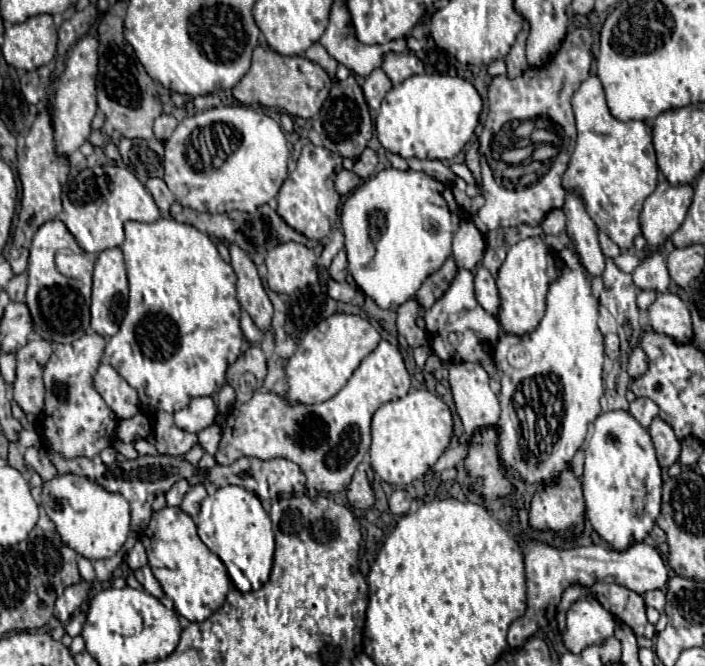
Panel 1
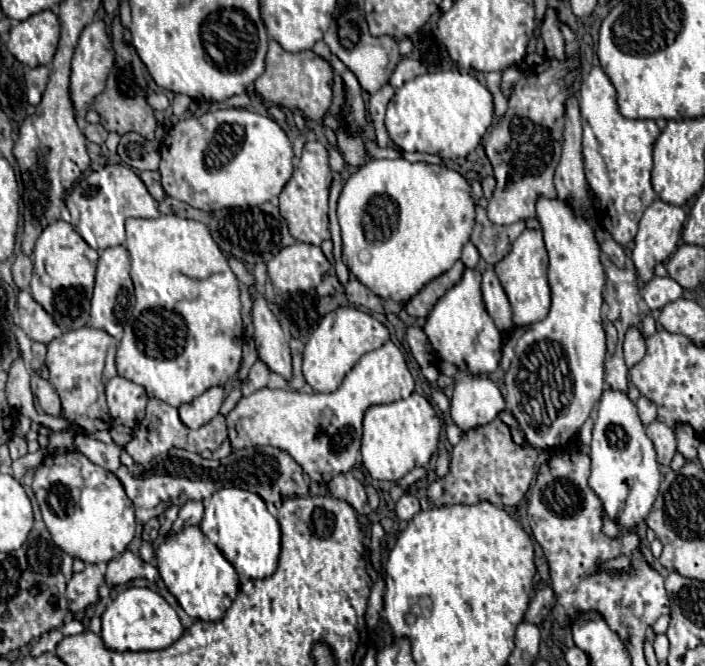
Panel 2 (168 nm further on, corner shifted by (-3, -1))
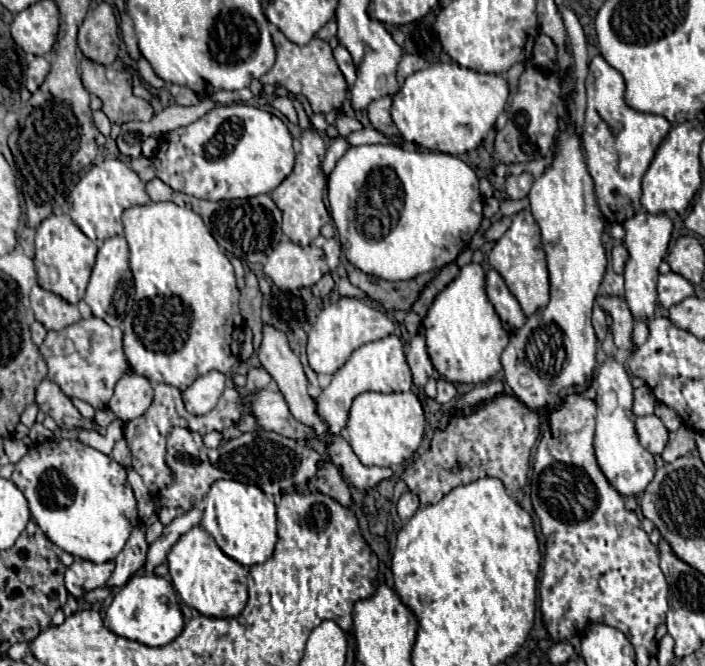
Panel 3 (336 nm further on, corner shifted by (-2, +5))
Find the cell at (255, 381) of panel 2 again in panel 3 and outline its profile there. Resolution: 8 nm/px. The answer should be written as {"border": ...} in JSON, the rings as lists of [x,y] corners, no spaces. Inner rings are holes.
{"border":[[[252,367],[252,369],[248,371],[246,379],[248,379],[248,381],[246,381],[246,389],[248,389],[248,391],[264,389],[264,387],[268,387],[270,381],[272,381],[270,373],[268,373],[266,369],[262,369],[262,367]]]}

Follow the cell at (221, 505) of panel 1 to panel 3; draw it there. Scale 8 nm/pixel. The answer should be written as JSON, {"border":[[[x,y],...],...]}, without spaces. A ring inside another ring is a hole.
{"border":[[[220,479],[212,485],[204,501],[203,517],[200,526],[204,527],[218,543],[218,547],[238,561],[240,565],[258,565],[272,557],[276,537],[276,511],[274,501],[268,499],[260,487],[244,485],[233,479]]]}

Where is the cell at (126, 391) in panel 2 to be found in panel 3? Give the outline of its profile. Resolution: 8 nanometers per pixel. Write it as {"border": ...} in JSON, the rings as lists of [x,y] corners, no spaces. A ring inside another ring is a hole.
{"border":[[[128,371],[118,379],[108,407],[118,419],[128,423],[140,417],[150,407],[150,403],[152,403],[150,381],[142,375],[136,375],[134,371]]]}

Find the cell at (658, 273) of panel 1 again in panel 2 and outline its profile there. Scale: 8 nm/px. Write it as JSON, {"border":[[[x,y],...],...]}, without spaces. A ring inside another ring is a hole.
{"border":[[[655,277],[643,287],[643,299],[651,311],[661,311],[671,301],[677,301],[683,293],[683,287],[671,277]]]}

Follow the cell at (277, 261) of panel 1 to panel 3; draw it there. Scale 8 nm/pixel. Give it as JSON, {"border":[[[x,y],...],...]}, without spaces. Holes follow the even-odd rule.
{"border":[[[286,239],[280,245],[276,245],[268,254],[266,265],[264,265],[264,273],[280,289],[292,291],[300,289],[300,287],[312,287],[314,283],[318,283],[322,279],[322,275],[334,271],[336,267],[338,267],[338,245],[336,245],[334,239],[326,239],[326,249],[318,247],[318,245],[300,247],[300,245]]]}

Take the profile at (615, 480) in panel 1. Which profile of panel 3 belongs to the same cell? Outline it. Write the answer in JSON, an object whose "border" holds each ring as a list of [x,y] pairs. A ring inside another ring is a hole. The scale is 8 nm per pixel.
{"border":[[[606,359],[604,365],[598,367],[596,375],[596,435],[594,435],[594,451],[596,451],[596,461],[608,483],[622,495],[622,497],[640,497],[644,489],[650,485],[656,465],[652,453],[648,453],[638,437],[636,437],[636,415],[632,411],[634,395],[632,395],[632,385],[626,369],[614,361]]]}

